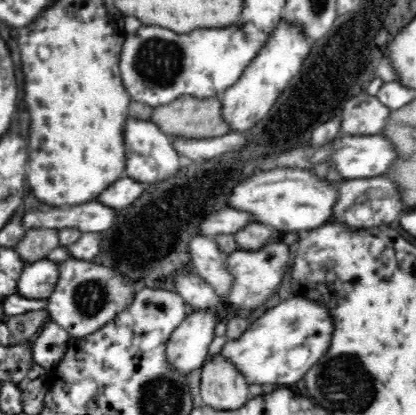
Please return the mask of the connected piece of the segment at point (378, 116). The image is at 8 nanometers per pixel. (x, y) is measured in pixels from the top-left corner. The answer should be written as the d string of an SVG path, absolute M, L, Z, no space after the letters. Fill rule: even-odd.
M367 92L347 101L341 114L341 133L349 135L379 134L391 112L375 95Z

